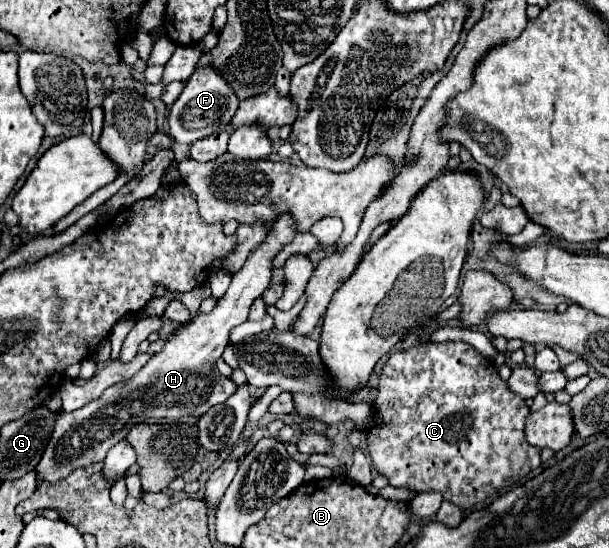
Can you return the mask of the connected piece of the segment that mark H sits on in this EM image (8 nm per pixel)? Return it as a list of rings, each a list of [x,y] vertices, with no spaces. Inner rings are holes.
[[[283,214],[281,220],[275,220],[271,226],[269,226],[269,234],[265,236],[265,240],[249,254],[247,262],[243,264],[243,268],[239,272],[233,274],[233,282],[231,286],[227,288],[225,296],[217,300],[215,308],[205,314],[205,312],[199,312],[187,326],[183,326],[181,330],[177,330],[173,336],[167,338],[165,346],[161,352],[157,352],[133,378],[125,380],[125,382],[119,382],[115,384],[113,388],[107,388],[107,392],[89,402],[85,408],[81,410],[75,410],[75,412],[57,412],[57,420],[55,420],[55,428],[53,428],[53,434],[51,434],[51,440],[43,452],[43,458],[39,462],[39,466],[35,468],[37,472],[37,478],[39,480],[61,480],[61,476],[69,476],[69,472],[73,468],[79,468],[79,466],[85,466],[87,462],[101,462],[107,454],[107,450],[117,442],[117,440],[123,440],[127,436],[127,432],[131,430],[131,426],[135,424],[141,424],[145,422],[147,418],[181,418],[181,416],[201,416],[205,410],[209,410],[211,406],[215,404],[221,404],[225,402],[235,390],[237,390],[237,384],[231,380],[231,378],[225,378],[219,374],[219,370],[215,368],[215,362],[219,358],[219,352],[225,350],[225,346],[229,344],[229,332],[245,322],[249,318],[249,310],[251,310],[251,304],[257,296],[261,296],[267,286],[271,284],[271,278],[273,278],[273,258],[281,252],[281,248],[285,244],[289,244],[295,236],[297,236],[297,222],[293,220],[293,216],[289,214]]]

